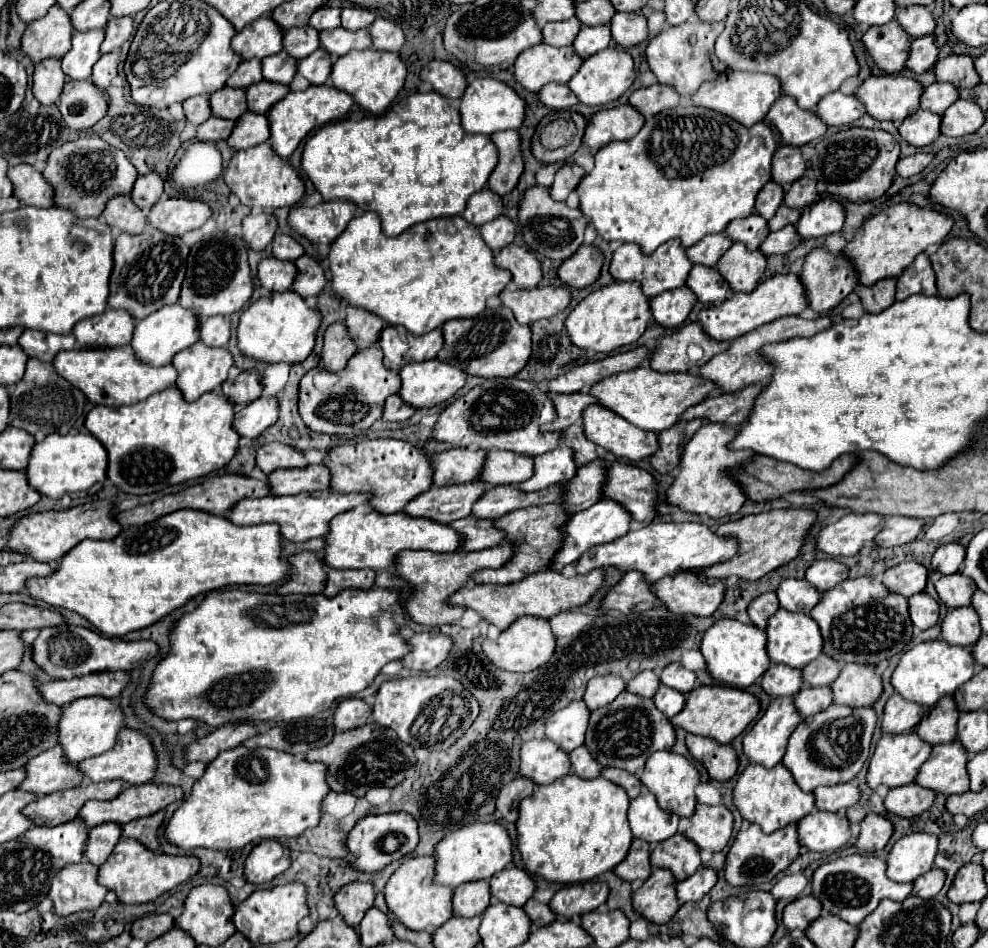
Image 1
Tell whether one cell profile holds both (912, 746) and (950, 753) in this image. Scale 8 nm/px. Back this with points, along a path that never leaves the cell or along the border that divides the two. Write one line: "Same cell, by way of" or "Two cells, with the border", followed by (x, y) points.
Two cells, with the border (914, 783), (921, 766), (924, 765), (930, 753), (932, 753), (932, 747)

